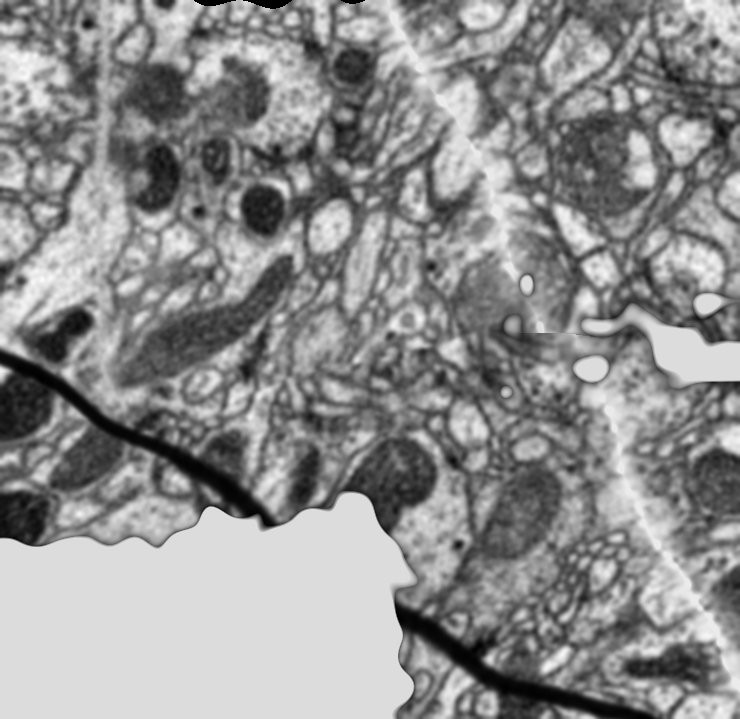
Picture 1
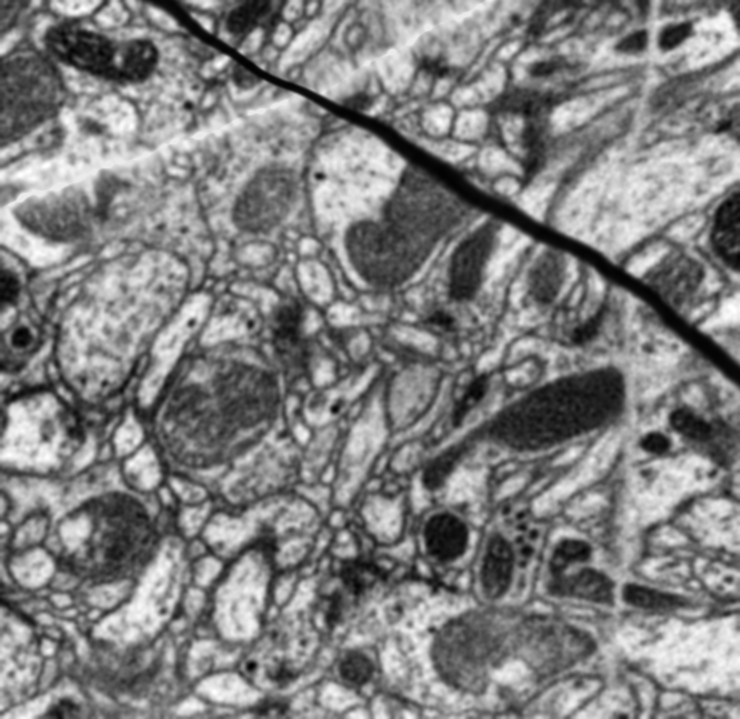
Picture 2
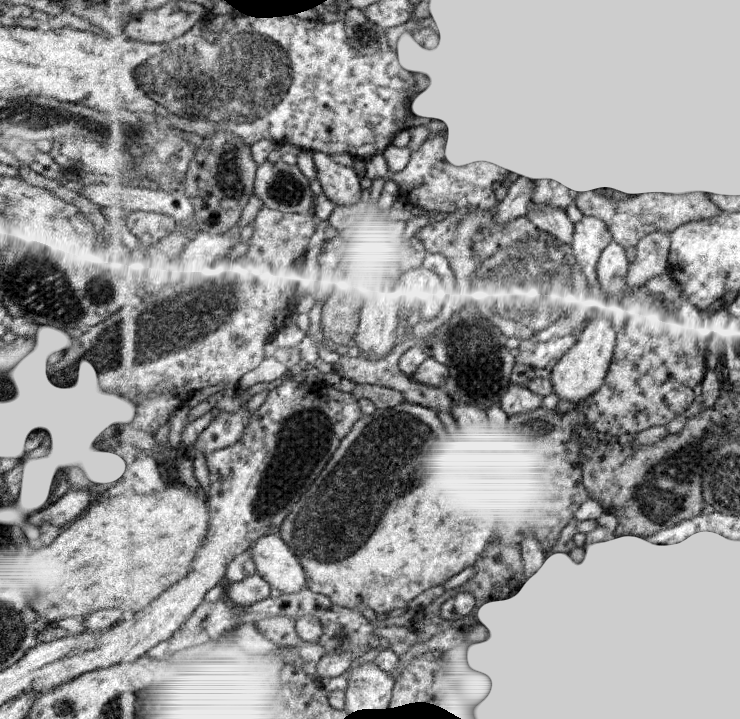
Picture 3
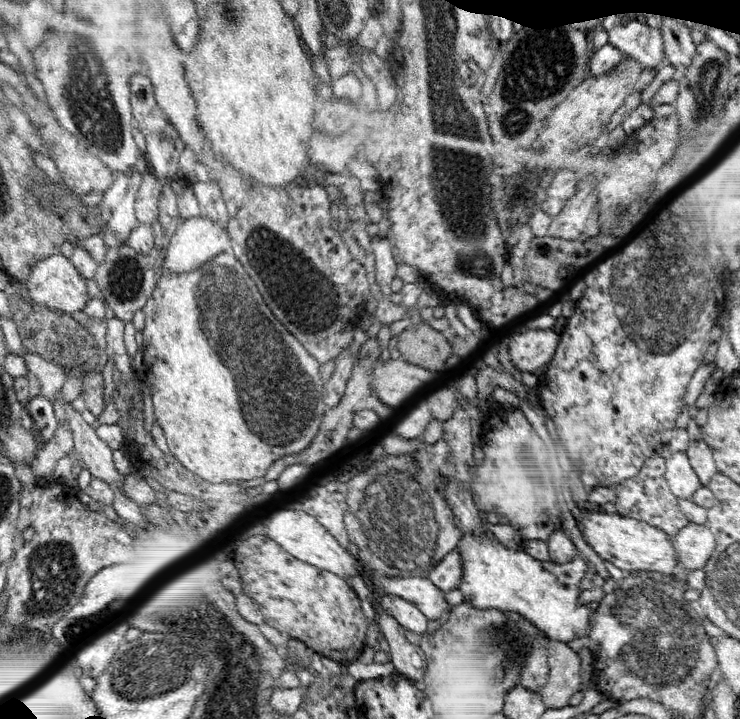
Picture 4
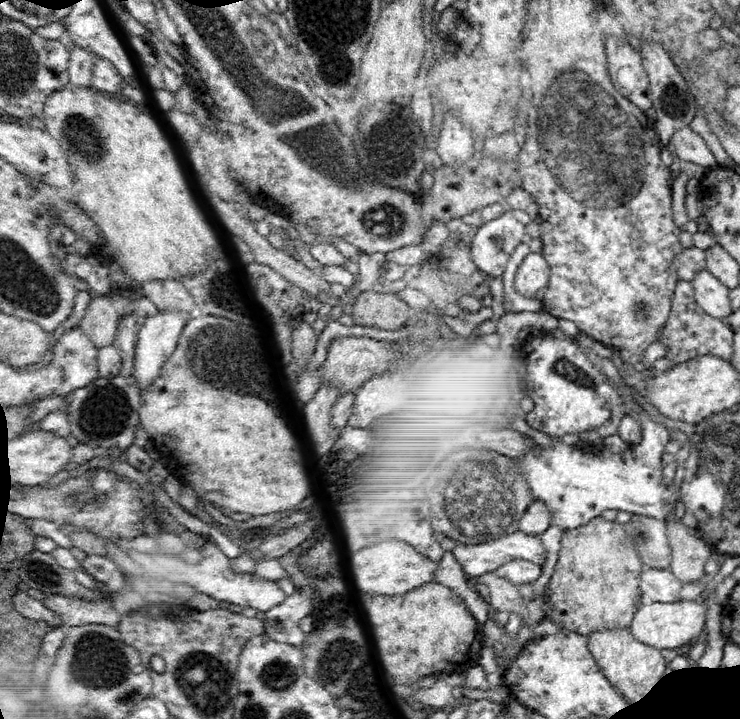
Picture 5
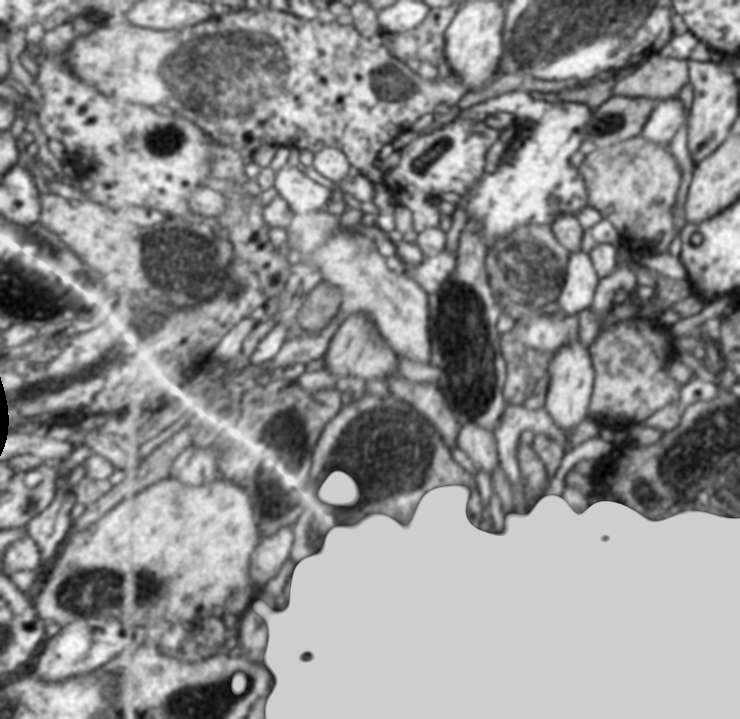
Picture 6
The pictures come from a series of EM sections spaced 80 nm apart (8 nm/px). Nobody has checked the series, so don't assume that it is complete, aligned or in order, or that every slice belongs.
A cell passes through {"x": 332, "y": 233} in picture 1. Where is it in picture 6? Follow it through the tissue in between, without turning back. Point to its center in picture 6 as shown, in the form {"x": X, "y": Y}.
{"x": 331, "y": 163}

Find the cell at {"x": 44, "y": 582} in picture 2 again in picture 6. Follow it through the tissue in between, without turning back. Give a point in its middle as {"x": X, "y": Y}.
{"x": 668, "y": 118}

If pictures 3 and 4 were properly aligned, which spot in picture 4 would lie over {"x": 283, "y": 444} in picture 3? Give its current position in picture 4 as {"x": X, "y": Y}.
{"x": 311, "y": 278}

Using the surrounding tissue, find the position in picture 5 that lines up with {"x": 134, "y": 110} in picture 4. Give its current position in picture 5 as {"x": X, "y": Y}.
{"x": 59, "y": 259}

